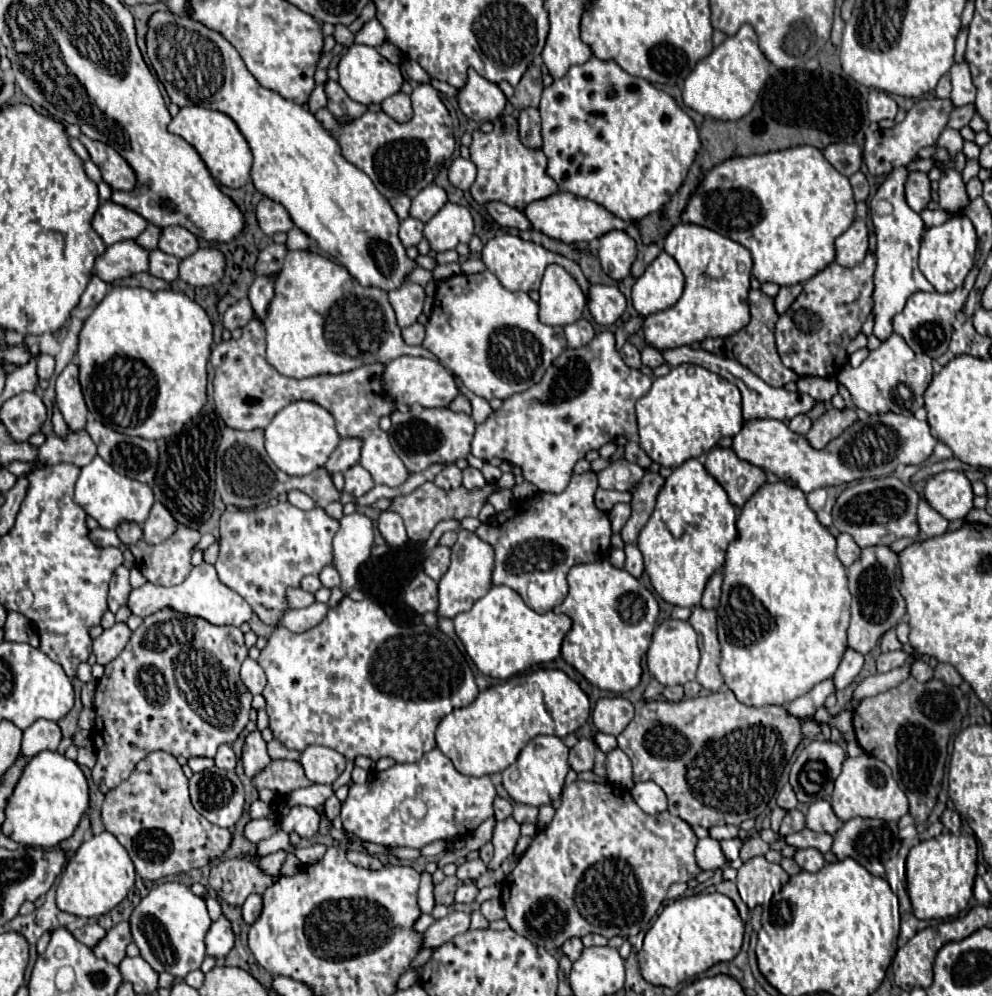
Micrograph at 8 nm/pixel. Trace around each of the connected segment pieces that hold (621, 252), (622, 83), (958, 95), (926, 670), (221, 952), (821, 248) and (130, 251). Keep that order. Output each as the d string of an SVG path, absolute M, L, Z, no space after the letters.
M620 230L606 232L598 240L598 258L602 264L602 270L614 278L622 280L630 276L630 266L636 258L636 242Z
M592 56L588 62L584 62L580 66L572 66L564 78L558 78L548 88L544 88L542 100L540 100L540 116L542 116L542 138L544 138L542 152L548 158L548 168L546 168L548 176L552 176L558 182L560 190L568 190L580 198L594 200L622 220L642 220L650 212L656 212L658 208L662 208L676 194L680 184L684 182L688 168L690 168L696 152L700 150L700 138L698 138L698 130L696 130L692 118L674 102L674 98L670 94L654 88L644 78L626 74L614 60L600 60L596 56Z
M966 62L962 64L954 64L950 68L950 78L952 78L952 94L950 94L950 102L954 108L972 104L976 98L976 88L972 84L970 78L970 70L966 66Z
M916 660L910 668L910 674L918 680L918 682L928 682L932 678L932 666L926 664L924 660Z
M220 916L220 920L214 922L206 934L206 952L208 956L222 962L226 954L232 950L232 946L234 946L232 926L224 916Z
M794 146L794 148L786 148L786 150L778 150L778 152L768 152L768 154L754 154L754 156L734 156L718 166L714 166L710 172L706 172L710 176L704 178L704 182L696 188L696 192L690 196L686 210L680 216L680 222L686 224L696 224L696 226L704 226L710 228L726 238L732 238L734 242L742 244L744 248L750 250L752 260L754 260L754 268L752 268L752 276L758 282L774 282L778 286L794 286L800 282L806 282L808 278L812 278L814 274L818 274L822 268L826 268L830 262L834 262L834 238L840 236L852 222L854 222L854 198L852 198L852 186L848 182L848 178L844 174L840 174L824 156L818 148L814 146Z
M122 240L108 246L102 256L96 258L96 274L104 282L124 278L136 272L146 272L150 264L150 250L142 248L136 240Z

